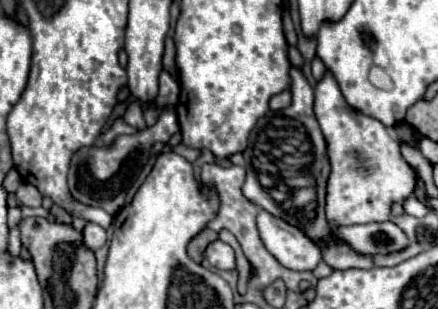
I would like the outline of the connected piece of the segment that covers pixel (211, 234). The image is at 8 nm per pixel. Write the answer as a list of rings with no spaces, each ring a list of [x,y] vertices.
[[[205,228],[203,232],[199,232],[199,234],[189,242],[189,248],[187,248],[189,256],[191,256],[197,264],[201,264],[205,248],[207,248],[215,238],[217,238],[217,232],[215,232],[215,230],[211,230],[211,228]]]

